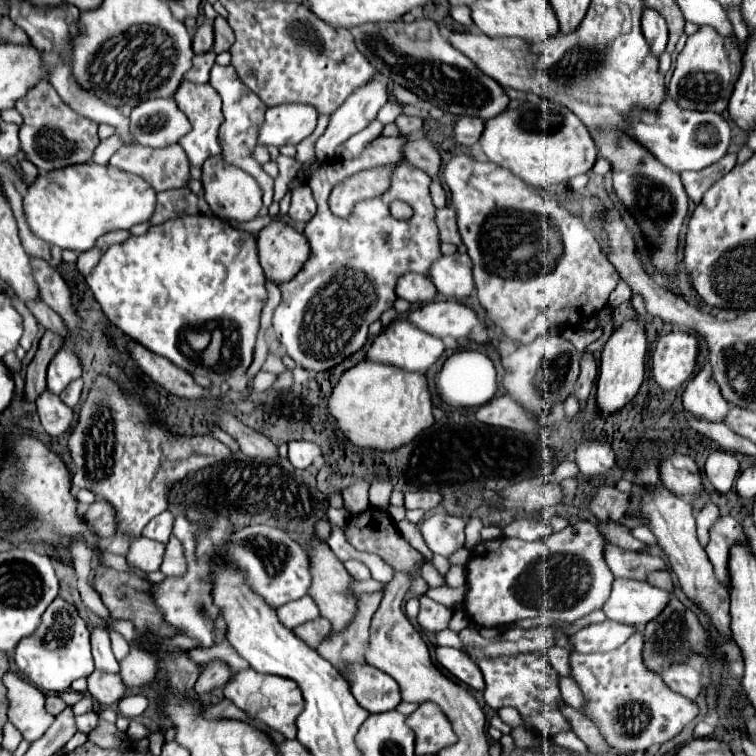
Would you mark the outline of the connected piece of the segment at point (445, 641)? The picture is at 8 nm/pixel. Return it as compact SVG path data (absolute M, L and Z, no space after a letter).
M445 629L445 631L441 631L441 633L437 635L437 643L439 643L439 645L457 647L457 649L459 649L459 645L461 645L461 641L459 641L457 633L453 633L453 631L449 631L449 629Z

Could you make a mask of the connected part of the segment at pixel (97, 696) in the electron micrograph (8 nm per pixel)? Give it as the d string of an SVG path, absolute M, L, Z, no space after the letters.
M95 669L89 675L89 693L95 701L109 707L113 703L119 703L119 699L125 697L125 685L119 675L107 675Z

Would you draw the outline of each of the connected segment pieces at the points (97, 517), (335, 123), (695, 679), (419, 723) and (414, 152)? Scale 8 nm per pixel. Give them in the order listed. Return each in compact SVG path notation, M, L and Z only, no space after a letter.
M97 499L85 513L85 519L99 537L115 535L115 509L105 499Z
M375 75L371 83L357 87L349 97L343 107L339 107L329 121L327 131L323 137L319 137L315 151L317 151L317 161L327 161L335 157L335 149L345 143L351 135L359 133L365 129L379 113L379 109L389 101L387 93L387 83Z
M673 665L673 667L665 667L659 673L663 677L663 681L679 695L695 701L701 691L703 691L703 683L701 683L701 675L699 671L695 671L689 665Z
M421 703L417 711L407 717L407 725L415 731L415 755L439 753L457 741L449 719L435 703Z
M427 137L409 141L405 145L405 157L411 165L423 169L431 179L437 179L441 169L441 155Z

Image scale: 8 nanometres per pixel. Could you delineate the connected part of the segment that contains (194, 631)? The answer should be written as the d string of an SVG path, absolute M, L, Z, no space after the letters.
M175 517L173 521L173 535L183 543L185 547L185 557L189 563L187 575L185 577L167 577L163 583L157 583L153 589L155 603L159 611L165 615L167 623L175 625L181 629L185 635L195 637L203 643L203 647L209 647L221 639L225 639L225 621L219 613L219 609L213 605L211 599L211 569L205 563L199 563L195 557L195 525L189 523L185 517Z

